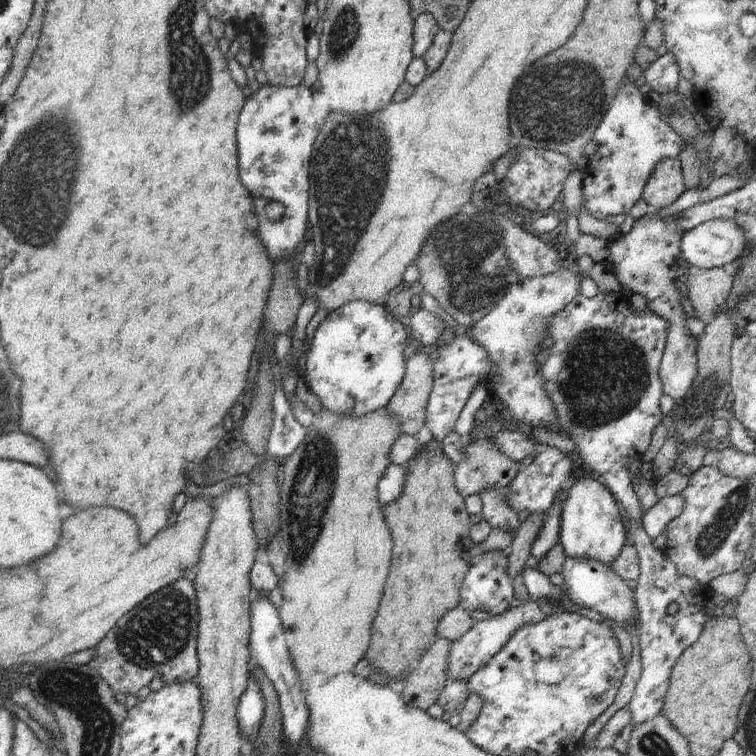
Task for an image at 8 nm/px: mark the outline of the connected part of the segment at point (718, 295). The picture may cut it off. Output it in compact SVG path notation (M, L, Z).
M689 267L685 270L686 297L689 298L694 307L694 312L698 319L707 323L712 319L716 312L714 309L724 304L731 292L733 286L733 275L725 267L716 267L711 269Z

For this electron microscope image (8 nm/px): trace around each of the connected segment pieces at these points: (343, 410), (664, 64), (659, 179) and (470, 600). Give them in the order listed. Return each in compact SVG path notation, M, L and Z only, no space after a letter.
M353 300L319 321L318 329L310 342L310 350L303 351L301 376L308 390L316 394L323 408L332 410L332 414L354 414L354 416L370 414L387 406L398 390L404 378L406 368L404 351L408 347L409 337L408 330L386 310L385 305Z
M667 53L658 57L650 68L643 71L643 75L646 79L644 90L654 90L658 94L668 94L672 90L677 90L680 72L674 54Z
M664 158L656 163L641 197L651 210L659 210L676 202L685 190L681 161L679 158Z
M494 550L484 553L480 559L472 563L468 573L464 576L460 588L460 603L458 606L466 613L480 611L480 608L488 608L490 616L496 617L507 612L510 603L514 599L513 580L507 573L507 550Z

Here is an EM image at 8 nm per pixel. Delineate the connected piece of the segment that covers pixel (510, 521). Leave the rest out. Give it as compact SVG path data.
M487 487L487 490L480 492L479 495L482 499L483 508L480 514L480 520L477 522L485 520L492 528L500 527L500 530L507 530L514 534L514 532L519 528L522 518L518 516L516 512L513 512L513 509L504 501L504 498L500 494L500 490L494 487Z

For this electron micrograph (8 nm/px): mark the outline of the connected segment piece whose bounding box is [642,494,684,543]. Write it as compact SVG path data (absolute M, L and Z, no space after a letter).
M681 494L675 496L666 496L650 510L642 516L643 528L654 542L658 538L663 538L665 527L672 522L673 519L680 517L682 514L684 500Z

